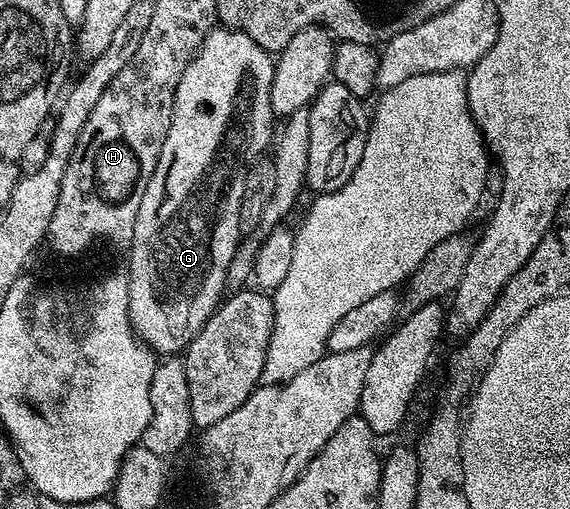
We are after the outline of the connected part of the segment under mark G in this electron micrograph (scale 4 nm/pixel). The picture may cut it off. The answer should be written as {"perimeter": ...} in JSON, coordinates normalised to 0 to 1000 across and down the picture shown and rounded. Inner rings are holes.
{"perimeter":[[[377,51],[354,83],[354,98],[342,108],[340,118],[323,136],[323,151],[316,151],[316,167],[309,175],[305,193],[305,220],[295,253],[295,269],[288,269],[288,285],[281,293],[281,308],[274,332],[267,340],[267,356],[260,356],[260,371],[253,379],[253,395],[246,395],[246,418],[239,418],[239,450],[225,487],[228,499],[228,637],[235,642],[235,656],[270,692],[277,701],[305,701],[325,692],[333,674],[347,660],[347,648],[360,639],[365,623],[382,605],[393,585],[404,546],[407,505],[418,491],[421,475],[421,403],[428,387],[428,356],[435,324],[461,303],[460,297],[475,287],[484,265],[484,228],[477,214],[477,151],[481,149],[482,118],[475,102],[467,100],[442,73],[426,61],[407,61],[400,53]]]}

